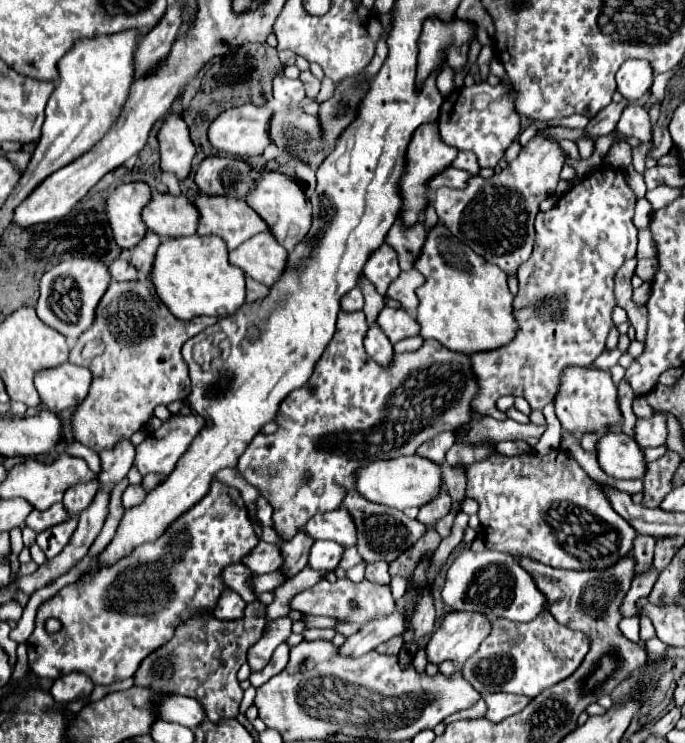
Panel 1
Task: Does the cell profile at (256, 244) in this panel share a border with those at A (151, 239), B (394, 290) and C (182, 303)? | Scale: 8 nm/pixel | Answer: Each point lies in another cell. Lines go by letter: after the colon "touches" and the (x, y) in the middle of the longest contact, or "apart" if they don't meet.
A: apart
B: apart
C: touches (235, 264)

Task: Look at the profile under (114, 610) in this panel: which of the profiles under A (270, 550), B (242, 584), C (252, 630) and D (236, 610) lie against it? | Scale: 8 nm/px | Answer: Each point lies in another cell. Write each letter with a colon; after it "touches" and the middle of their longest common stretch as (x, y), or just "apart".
A: touches (250, 551)
B: touches (223, 568)
C: touches (169, 640)
D: touches (217, 599)

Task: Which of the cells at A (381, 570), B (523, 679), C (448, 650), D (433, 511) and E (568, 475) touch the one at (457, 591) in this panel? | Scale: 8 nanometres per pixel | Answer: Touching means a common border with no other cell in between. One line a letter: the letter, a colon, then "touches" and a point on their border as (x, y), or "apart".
A: apart
B: touches (520, 621)
C: touches (474, 611)
D: apart
E: touches (502, 551)

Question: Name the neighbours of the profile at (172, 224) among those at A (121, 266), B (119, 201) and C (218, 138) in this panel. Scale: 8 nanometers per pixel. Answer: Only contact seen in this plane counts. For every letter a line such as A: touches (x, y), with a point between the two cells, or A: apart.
A: apart
B: touches (142, 211)
C: apart

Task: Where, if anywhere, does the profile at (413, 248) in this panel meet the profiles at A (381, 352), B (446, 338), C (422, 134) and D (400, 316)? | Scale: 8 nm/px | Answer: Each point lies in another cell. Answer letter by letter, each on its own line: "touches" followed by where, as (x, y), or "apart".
A: apart
B: touches (421, 248)
C: touches (411, 224)
D: apart

